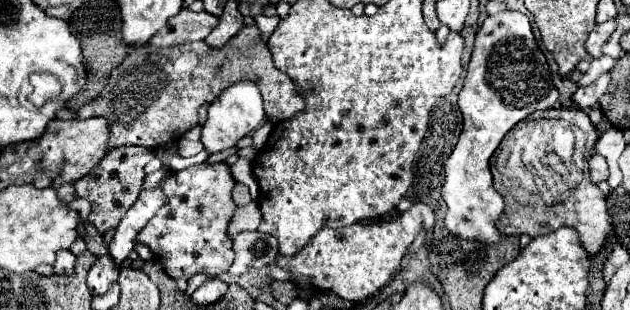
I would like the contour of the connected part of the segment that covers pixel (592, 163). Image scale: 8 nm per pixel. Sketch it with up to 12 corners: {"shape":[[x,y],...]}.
{"shape":[[603,156],[589,160],[589,180],[593,184],[609,178]]}

